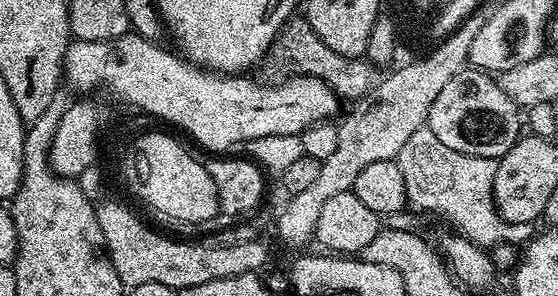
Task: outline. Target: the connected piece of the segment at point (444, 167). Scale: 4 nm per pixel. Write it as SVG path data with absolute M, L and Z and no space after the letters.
M423 128L410 136L394 160L398 168L402 168L402 180L406 180L408 206L421 206L432 214L441 214L477 246L493 248L499 242L524 244L533 237L533 223L505 222L496 210L492 193L494 176L498 176L497 159L454 152L454 148L446 148L432 130Z

